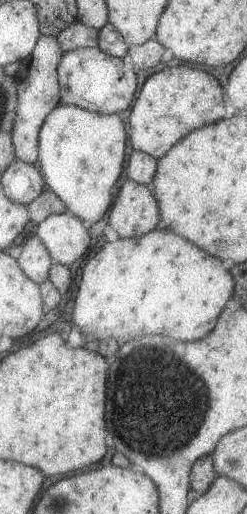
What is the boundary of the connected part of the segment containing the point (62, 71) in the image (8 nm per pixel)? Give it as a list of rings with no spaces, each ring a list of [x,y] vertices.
[[[101,47],[81,48],[65,52],[58,69],[62,84],[62,103],[79,106],[102,114],[117,114],[133,105],[139,83],[129,60],[112,56]]]

